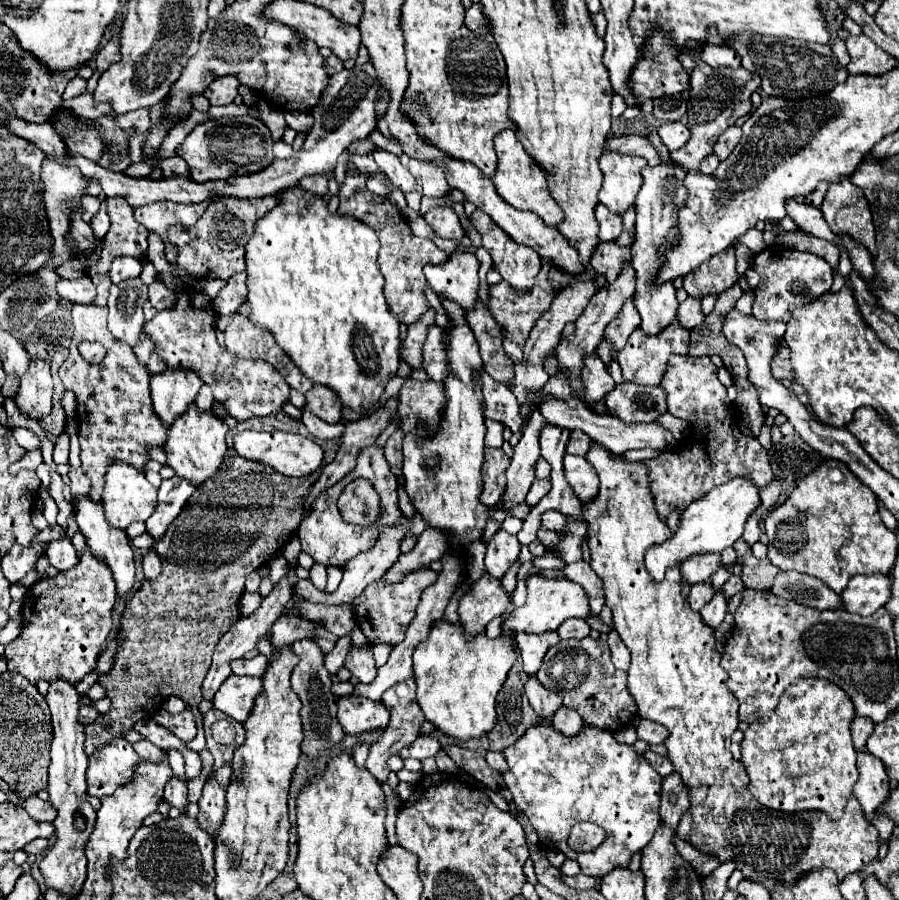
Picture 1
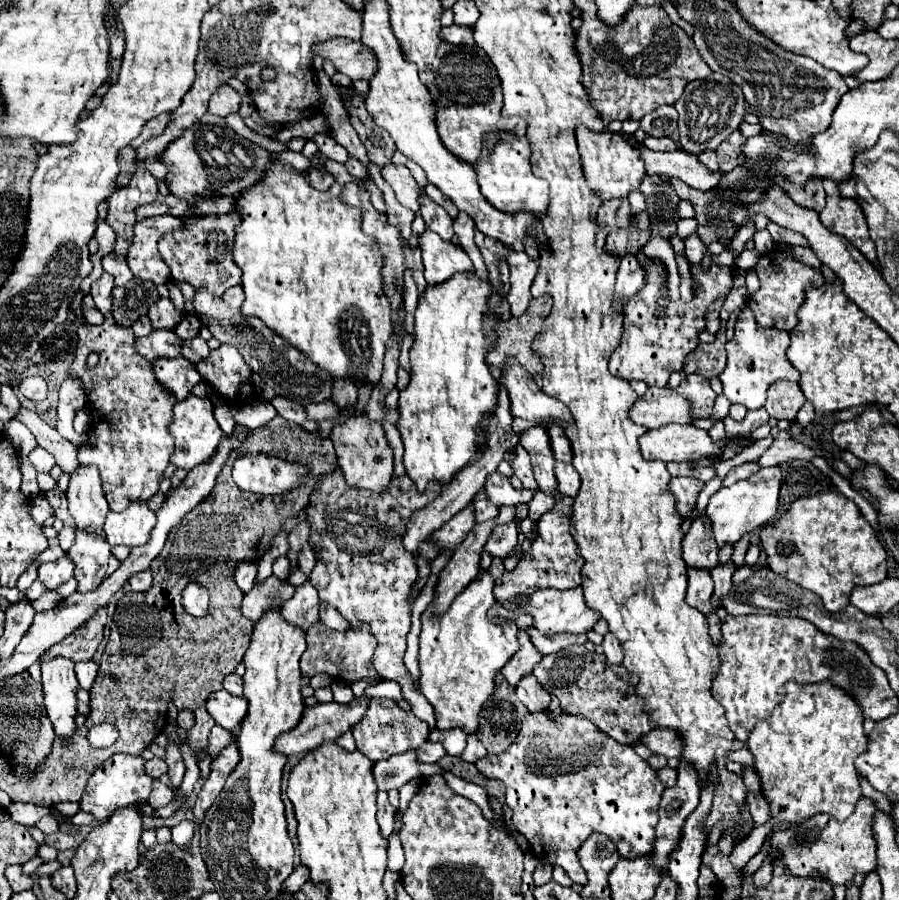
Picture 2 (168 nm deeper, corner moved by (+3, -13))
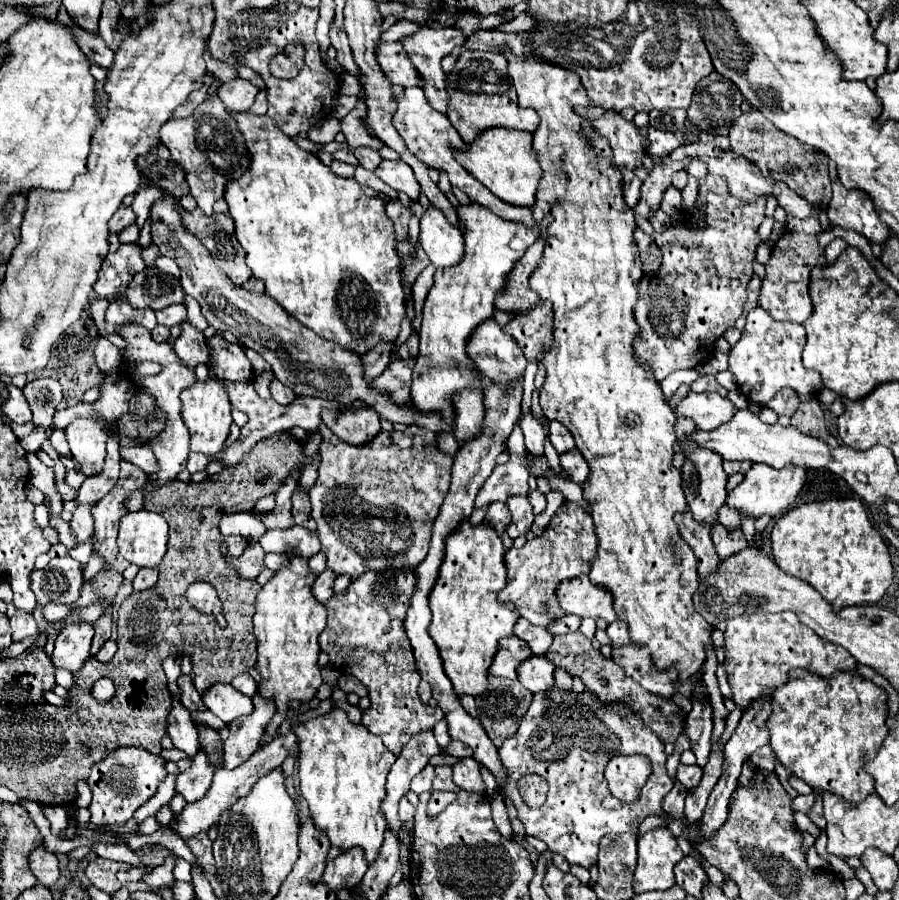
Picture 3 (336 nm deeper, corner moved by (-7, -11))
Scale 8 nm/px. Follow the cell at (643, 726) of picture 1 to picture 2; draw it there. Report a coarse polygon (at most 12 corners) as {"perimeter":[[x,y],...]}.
{"perimeter":[[650,730],[642,744],[666,758],[682,754],[682,742],[670,730]]}

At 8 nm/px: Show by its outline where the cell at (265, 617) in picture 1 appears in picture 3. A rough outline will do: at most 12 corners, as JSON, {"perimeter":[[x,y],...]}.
{"perimeter":[[204,752],[176,778],[176,794],[186,802],[200,800],[212,784]]}

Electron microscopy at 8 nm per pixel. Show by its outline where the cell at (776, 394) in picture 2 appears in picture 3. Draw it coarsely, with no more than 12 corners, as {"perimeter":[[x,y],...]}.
{"perimeter":[[790,388],[768,402],[778,416],[792,416],[800,406],[796,392]]}

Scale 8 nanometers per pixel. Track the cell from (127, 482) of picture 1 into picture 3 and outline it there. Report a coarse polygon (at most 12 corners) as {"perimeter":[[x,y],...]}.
{"perimeter":[[156,512],[120,520],[120,556],[160,566],[168,524]]}

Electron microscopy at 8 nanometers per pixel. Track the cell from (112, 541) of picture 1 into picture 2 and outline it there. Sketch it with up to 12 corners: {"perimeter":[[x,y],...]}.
{"perimeter":[[94,466],[70,476],[76,530],[104,536],[108,502]]}

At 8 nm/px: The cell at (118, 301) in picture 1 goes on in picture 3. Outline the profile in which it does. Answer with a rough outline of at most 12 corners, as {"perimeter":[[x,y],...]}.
{"perimeter":[[154,266],[126,292],[134,308],[184,304],[180,280]]}

